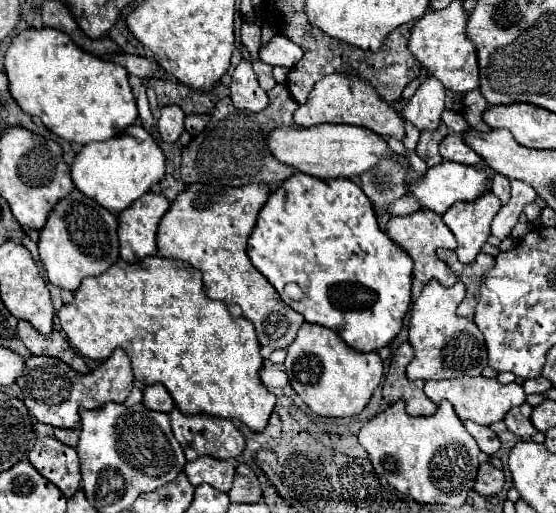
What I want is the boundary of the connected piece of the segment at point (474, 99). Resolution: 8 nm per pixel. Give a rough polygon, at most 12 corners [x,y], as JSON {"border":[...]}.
{"border":[[479,88],[463,98],[463,116],[479,132],[491,128],[483,122],[489,108]]}

